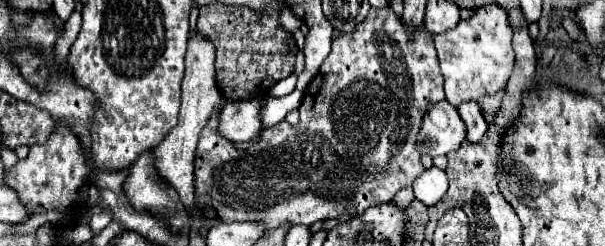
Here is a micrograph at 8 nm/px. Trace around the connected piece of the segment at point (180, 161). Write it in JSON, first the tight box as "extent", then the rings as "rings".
{"extent":[154,33,222,211],"rings":[[[190,33],[188,39],[188,49],[186,49],[186,71],[182,79],[182,103],[180,103],[180,115],[176,127],[164,137],[164,141],[154,149],[156,153],[156,167],[158,173],[172,185],[176,187],[184,207],[192,211],[194,203],[194,151],[198,145],[198,135],[202,127],[206,125],[208,117],[216,107],[220,105],[222,95],[216,87],[216,77],[214,77],[214,45],[212,39],[208,39],[202,33]]]}

